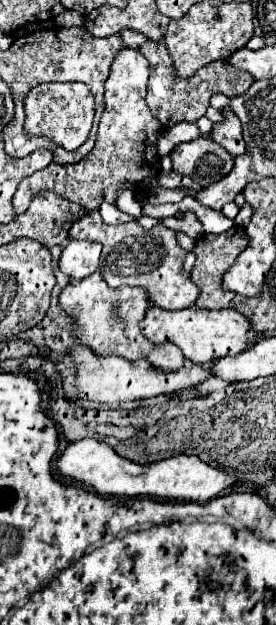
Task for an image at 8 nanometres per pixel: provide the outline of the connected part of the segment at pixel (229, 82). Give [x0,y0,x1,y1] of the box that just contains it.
[140,40,254,128]

